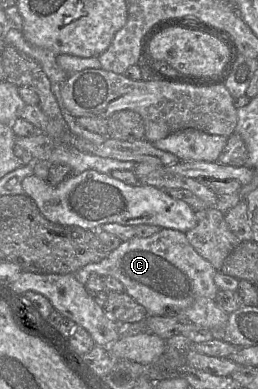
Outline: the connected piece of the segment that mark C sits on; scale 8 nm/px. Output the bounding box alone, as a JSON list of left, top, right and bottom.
[75,229,219,322]

